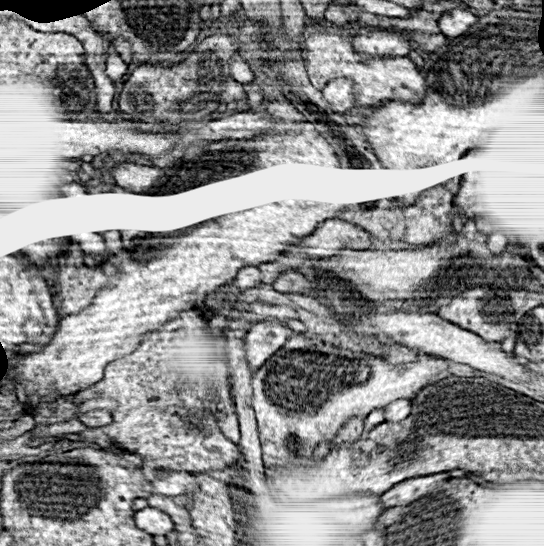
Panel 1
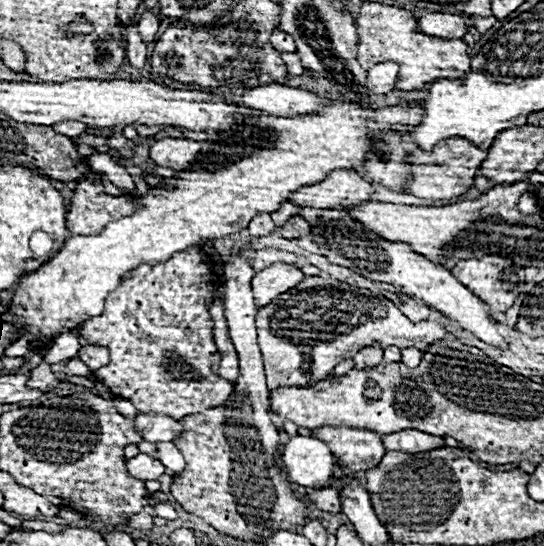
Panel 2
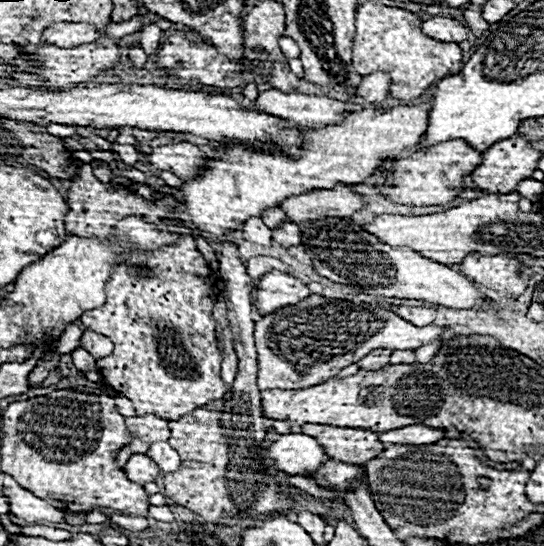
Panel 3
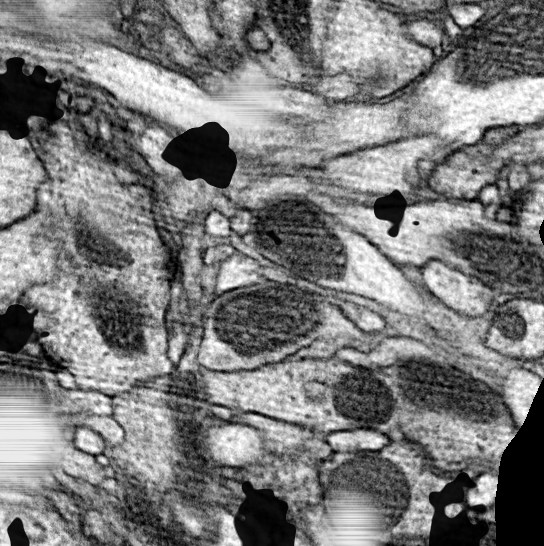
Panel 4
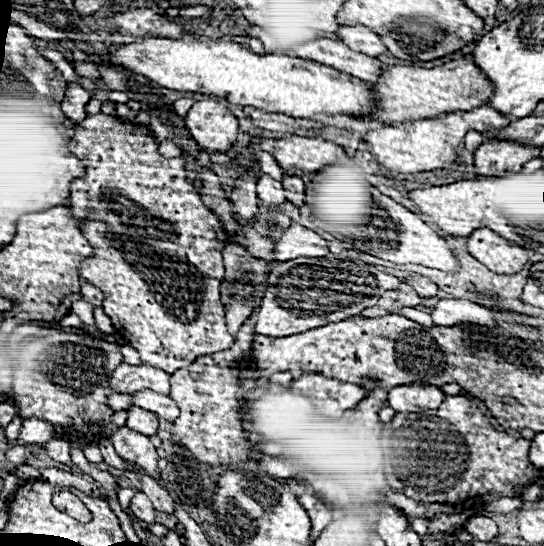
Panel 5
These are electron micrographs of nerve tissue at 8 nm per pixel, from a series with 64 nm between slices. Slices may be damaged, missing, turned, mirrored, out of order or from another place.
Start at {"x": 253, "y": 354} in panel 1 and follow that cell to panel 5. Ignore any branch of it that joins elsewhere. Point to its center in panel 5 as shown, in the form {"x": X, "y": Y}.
{"x": 302, "y": 243}

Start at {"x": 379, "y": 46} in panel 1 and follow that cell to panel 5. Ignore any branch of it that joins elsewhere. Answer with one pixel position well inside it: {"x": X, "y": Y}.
{"x": 478, "y": 0}

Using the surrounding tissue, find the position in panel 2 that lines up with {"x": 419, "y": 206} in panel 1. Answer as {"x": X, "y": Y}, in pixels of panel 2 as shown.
{"x": 440, "y": 165}

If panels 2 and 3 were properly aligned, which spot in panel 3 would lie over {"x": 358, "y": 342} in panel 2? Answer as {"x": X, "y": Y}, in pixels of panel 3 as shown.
{"x": 358, "y": 355}

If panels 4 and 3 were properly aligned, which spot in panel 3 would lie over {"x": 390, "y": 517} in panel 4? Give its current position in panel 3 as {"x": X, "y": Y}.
{"x": 446, "y": 511}

